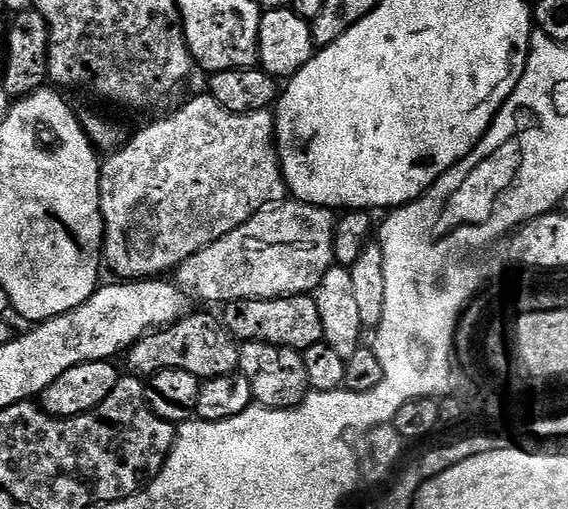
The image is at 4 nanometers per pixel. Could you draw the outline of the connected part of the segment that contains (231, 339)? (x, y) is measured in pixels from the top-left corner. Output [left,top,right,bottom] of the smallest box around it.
[127,313,243,381]

